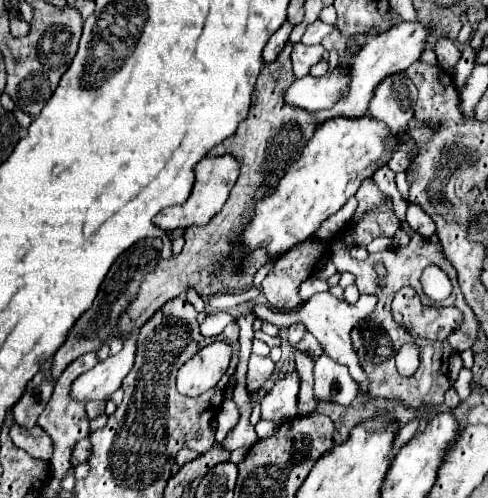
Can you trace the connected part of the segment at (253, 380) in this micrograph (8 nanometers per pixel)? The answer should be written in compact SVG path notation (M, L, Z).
M250 355L250 363L248 363L248 375L246 375L246 381L248 381L248 389L254 391L254 389L260 389L266 379L272 375L274 371L274 361L270 357L258 357L258 355Z

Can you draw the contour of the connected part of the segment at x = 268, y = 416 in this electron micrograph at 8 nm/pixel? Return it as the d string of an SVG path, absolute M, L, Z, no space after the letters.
M296 371L288 377L280 379L262 399L260 399L260 419L284 423L296 417L296 401L298 401L298 375Z

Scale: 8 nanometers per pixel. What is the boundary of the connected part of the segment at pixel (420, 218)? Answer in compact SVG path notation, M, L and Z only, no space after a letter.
M412 203L408 205L406 221L414 231L418 231L424 237L430 237L436 231L436 223L432 221L432 217L428 217L428 213L424 213L424 209L420 209L418 205L412 205Z

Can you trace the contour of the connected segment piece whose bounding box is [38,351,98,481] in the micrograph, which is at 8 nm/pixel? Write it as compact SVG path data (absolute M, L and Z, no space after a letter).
M92 351L92 353L86 353L84 357L78 357L76 361L72 361L72 365L68 365L68 367L64 369L64 373L60 375L60 379L56 381L52 399L50 399L50 403L46 405L46 409L42 411L42 415L40 415L40 419L38 419L38 425L40 425L40 427L52 437L52 441L54 441L54 455L52 455L50 463L52 463L52 475L54 475L58 481L62 481L62 479L68 475L68 471L72 469L70 457L72 457L74 445L76 445L80 439L88 437L88 433L90 433L85 404L72 399L70 396L70 383L72 383L78 375L82 375L84 371L92 369L96 363L98 363L98 355L96 355L94 351Z

